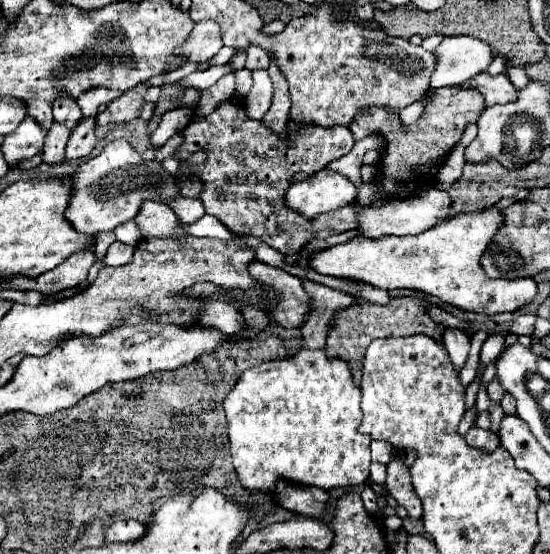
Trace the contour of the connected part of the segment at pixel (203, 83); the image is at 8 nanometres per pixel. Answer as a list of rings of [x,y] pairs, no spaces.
[[[228,64],[212,66],[204,71],[194,71],[191,75],[181,79],[179,83],[203,91],[212,87],[222,76],[231,71],[232,69]]]

